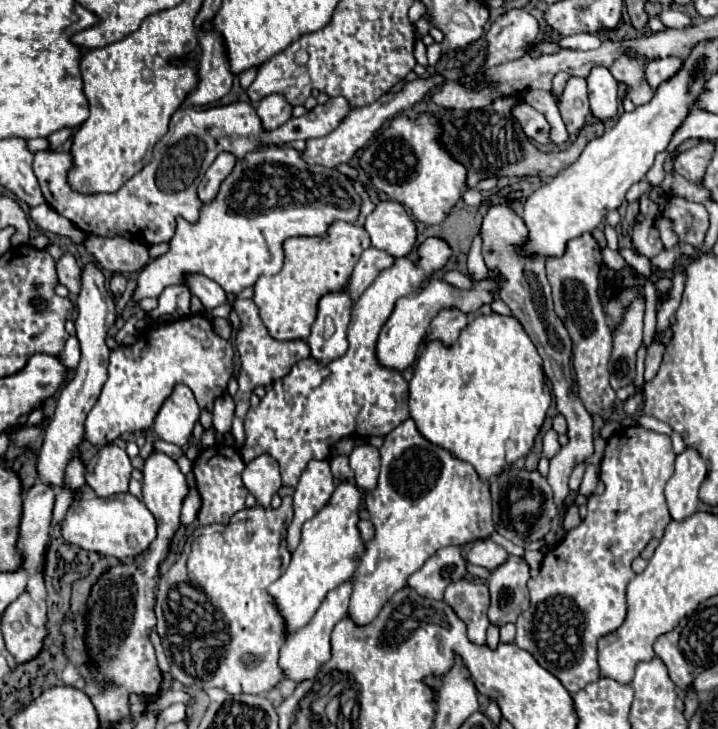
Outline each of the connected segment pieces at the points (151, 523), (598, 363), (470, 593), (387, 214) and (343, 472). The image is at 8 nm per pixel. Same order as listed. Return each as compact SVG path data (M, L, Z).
M130 492L114 494L110 498L90 496L74 500L62 520L62 538L88 552L98 552L102 556L114 556L118 560L134 558L142 554L150 542L156 538L156 520L150 510Z
M582 234L568 242L566 254L562 258L548 258L548 282L552 286L552 300L556 314L562 318L572 344L572 366L576 374L576 382L580 386L580 400L590 414L600 414L602 410L610 408L616 400L616 394L608 382L608 360L612 352L612 330L608 330L606 314L600 304L600 296L596 294L598 288L598 272L602 264L600 246L592 234Z
M458 580L446 588L444 602L466 624L468 640L472 644L484 646L486 644L486 630L490 626L490 622L486 618L486 612L490 606L488 586L468 582L468 580Z
M386 200L366 218L364 226L372 238L372 246L388 252L394 258L408 256L416 246L416 224L406 208L398 202Z
M334 456L330 466L332 466L332 474L338 482L352 482L354 480L352 470L348 466L348 456Z

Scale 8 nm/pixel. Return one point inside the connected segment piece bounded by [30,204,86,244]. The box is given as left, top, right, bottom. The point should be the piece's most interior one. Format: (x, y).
(50, 221)

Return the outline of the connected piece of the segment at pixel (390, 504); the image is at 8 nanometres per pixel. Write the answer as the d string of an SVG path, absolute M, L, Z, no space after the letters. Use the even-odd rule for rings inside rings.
M408 418L398 428L394 428L380 448L382 456L382 470L378 478L378 486L374 492L368 492L364 496L366 508L370 512L370 520L374 524L374 538L370 542L364 542L364 554L358 560L358 568L352 576L352 596L350 596L350 608L346 616L354 620L358 626L370 624L380 608L388 602L388 598L402 590L406 586L406 580L410 574L414 574L422 564L444 546L458 546L464 542L470 542L480 536L492 536L494 542L502 545L509 555L524 557L525 551L494 532L492 524L492 498L488 482L482 482L476 474L476 470L462 460L456 460L450 452L446 452L440 446L434 446L428 442L414 426L414 420Z

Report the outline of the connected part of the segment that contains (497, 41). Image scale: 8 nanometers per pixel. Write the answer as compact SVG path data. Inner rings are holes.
M512 8L500 14L486 32L488 58L484 70L524 56L538 32L540 28L536 18L522 8Z

